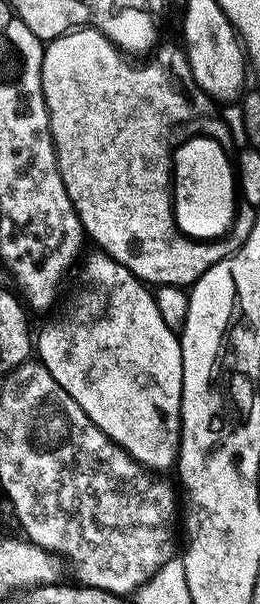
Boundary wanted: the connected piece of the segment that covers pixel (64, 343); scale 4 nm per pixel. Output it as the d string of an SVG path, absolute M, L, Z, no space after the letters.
M87 254L82 267L82 292L67 315L54 319L36 335L36 359L60 381L62 388L88 413L113 443L120 445L144 467L166 473L178 462L182 441L182 340L160 317L154 291L111 255Z

